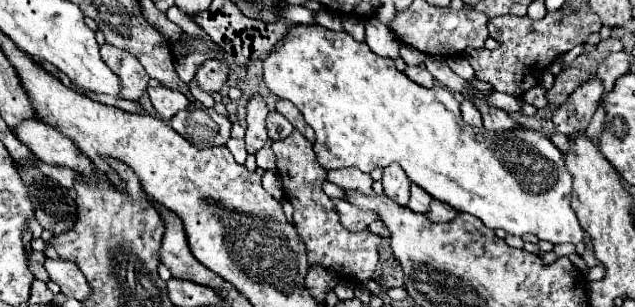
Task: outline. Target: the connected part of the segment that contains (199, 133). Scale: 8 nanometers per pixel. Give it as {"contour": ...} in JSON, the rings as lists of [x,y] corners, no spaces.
{"contour":[[[192,103],[190,109],[176,113],[170,125],[198,149],[226,145],[230,139],[230,121],[218,115],[214,109],[208,111],[198,103]]]}

